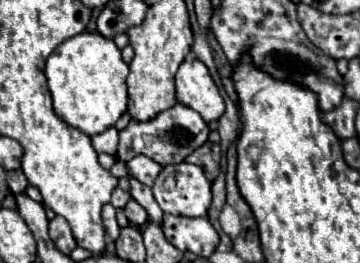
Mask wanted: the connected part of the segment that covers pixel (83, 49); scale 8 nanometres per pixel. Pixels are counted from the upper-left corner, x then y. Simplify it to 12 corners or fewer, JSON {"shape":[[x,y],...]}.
{"shape":[[99,33],[49,55],[57,117],[89,137],[127,111],[129,67]]}

